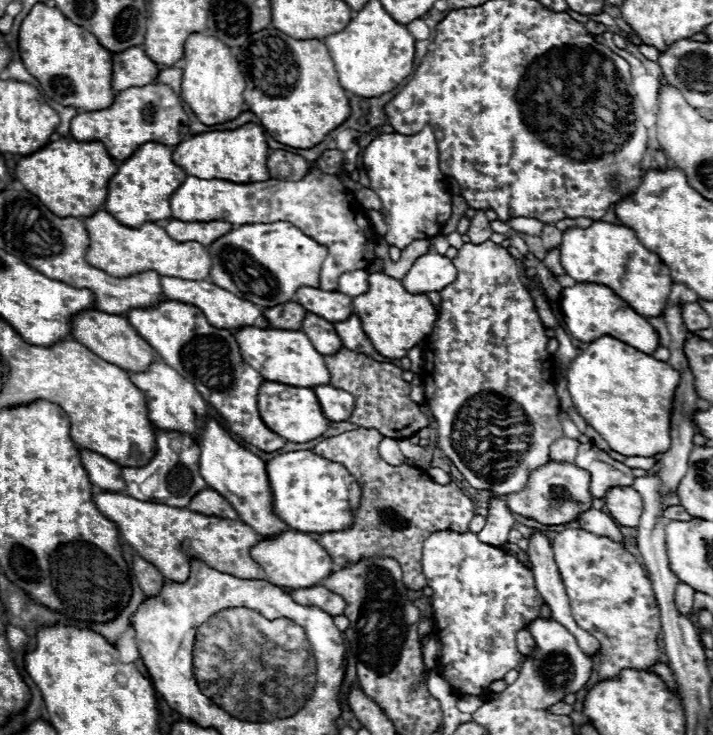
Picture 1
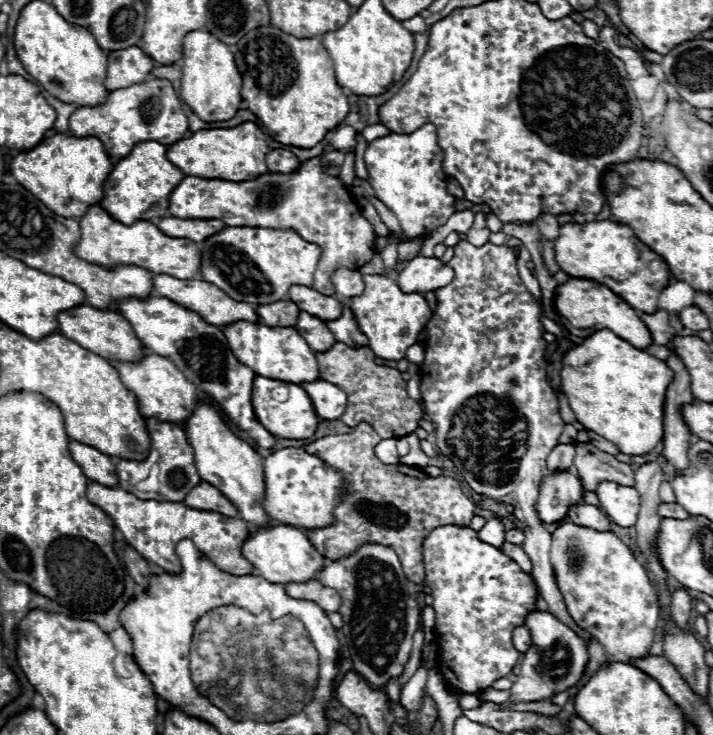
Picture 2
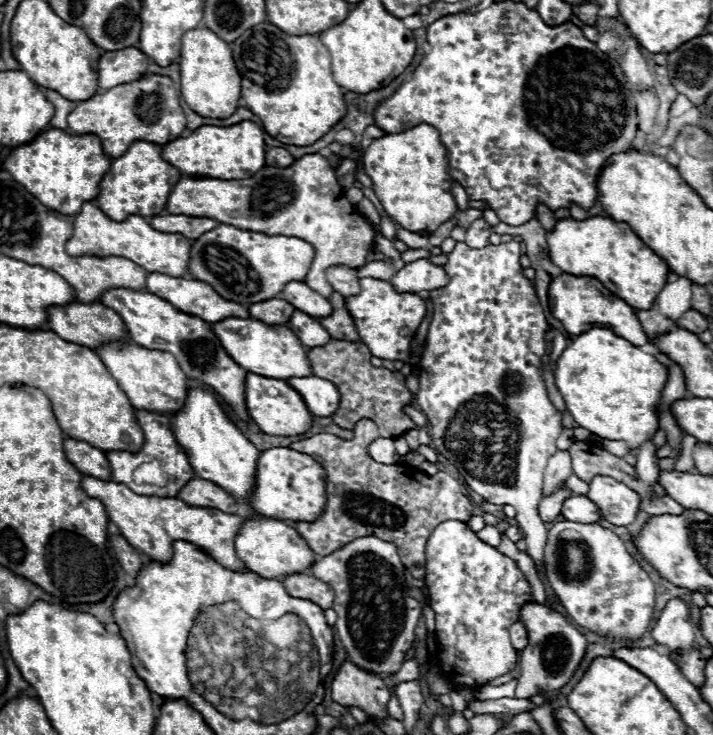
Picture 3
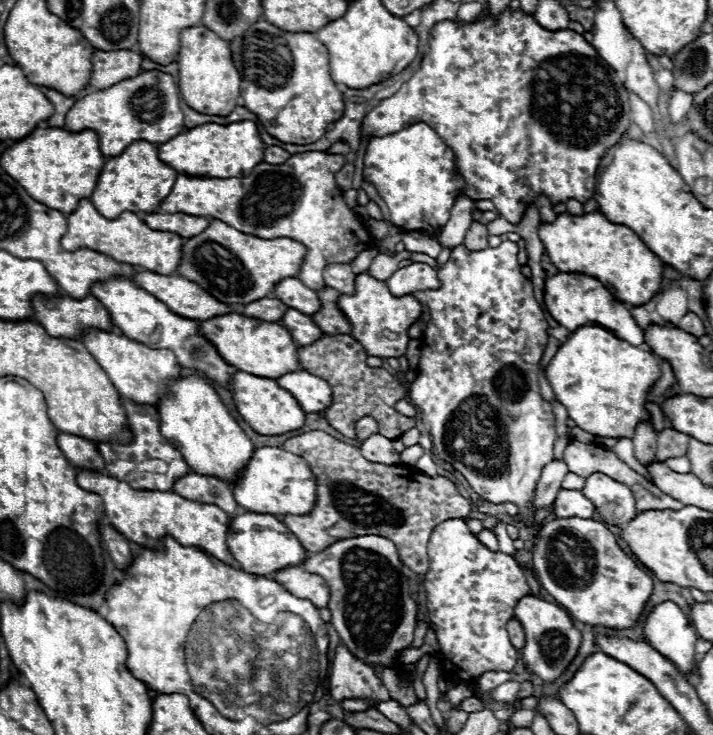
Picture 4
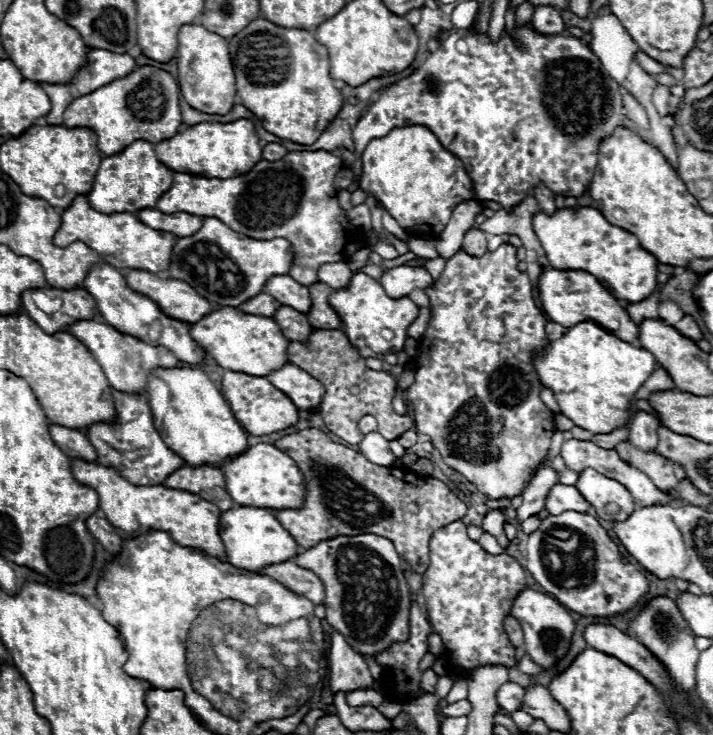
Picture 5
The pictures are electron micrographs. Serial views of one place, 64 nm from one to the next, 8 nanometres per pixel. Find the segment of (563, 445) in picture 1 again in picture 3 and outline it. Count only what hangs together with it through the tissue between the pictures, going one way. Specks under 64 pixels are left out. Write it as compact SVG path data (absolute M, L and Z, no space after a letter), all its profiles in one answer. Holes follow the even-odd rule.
M556 450L552 458L548 458L548 466L544 470L544 494L552 494L572 472L572 460L568 450Z

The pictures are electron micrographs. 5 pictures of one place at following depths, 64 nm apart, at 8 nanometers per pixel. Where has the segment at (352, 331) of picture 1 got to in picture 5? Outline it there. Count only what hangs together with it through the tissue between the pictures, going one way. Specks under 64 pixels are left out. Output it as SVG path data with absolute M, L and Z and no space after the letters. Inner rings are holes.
M322 282L310 286L310 296L312 296L312 310L306 314L308 322L314 328L320 330L342 330L342 320L336 314L336 310L330 306L328 298L334 290Z

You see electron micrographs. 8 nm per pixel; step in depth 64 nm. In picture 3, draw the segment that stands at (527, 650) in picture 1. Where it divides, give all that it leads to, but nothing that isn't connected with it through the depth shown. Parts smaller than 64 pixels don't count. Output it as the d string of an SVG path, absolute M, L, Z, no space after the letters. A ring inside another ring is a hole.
M516 622L510 626L510 640L516 650L524 650L528 646L528 632L522 622Z

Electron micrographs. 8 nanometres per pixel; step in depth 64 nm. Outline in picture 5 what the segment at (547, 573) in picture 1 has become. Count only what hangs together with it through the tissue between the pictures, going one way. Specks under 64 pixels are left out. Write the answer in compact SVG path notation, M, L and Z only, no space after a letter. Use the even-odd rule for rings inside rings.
M504 242L500 244L494 252L484 252L482 256L470 256L466 254L462 248L446 262L446 268L442 270L440 278L436 280L436 284L432 288L426 288L426 294L430 298L430 310L432 310L432 318L428 322L428 328L420 340L420 348L418 348L418 358L414 364L414 384L404 392L406 396L406 404L412 410L412 420L414 420L414 430L418 434L426 434L432 442L432 446L440 452L442 460L454 468L456 472L460 472L462 476L466 476L482 494L486 494L492 500L500 500L500 498L516 498L522 494L522 490L526 488L526 484L534 478L534 470L538 468L538 464L548 456L548 448L552 442L552 434L556 430L554 424L554 412L540 400L540 380L536 374L536 368L532 364L534 354L542 352L548 346L548 334L546 334L546 316L544 312L536 306L534 298L532 298L532 284L528 280L528 276L524 272L518 270L518 258L516 258L516 246Z

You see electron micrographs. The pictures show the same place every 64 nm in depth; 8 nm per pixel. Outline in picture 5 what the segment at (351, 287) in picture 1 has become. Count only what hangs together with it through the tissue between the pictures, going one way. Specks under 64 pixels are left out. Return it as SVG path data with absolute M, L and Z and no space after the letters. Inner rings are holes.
M334 262L334 264L324 264L318 270L318 280L322 284L332 286L334 290L342 290L344 286L348 286L352 278L352 270L346 262Z

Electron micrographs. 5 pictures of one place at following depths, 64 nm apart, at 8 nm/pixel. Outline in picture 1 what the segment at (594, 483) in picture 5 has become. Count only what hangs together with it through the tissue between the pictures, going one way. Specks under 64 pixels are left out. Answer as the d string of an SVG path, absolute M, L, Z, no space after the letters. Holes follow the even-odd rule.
M612 488L606 494L606 506L618 524L628 528L636 528L640 524L644 502L634 488Z

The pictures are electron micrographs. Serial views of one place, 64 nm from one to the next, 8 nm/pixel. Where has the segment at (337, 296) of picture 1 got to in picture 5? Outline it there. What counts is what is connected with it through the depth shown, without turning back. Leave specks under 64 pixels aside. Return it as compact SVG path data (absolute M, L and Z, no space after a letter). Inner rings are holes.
M272 276L266 282L264 288L266 294L270 294L272 298L276 298L280 304L284 306L292 306L304 314L308 314L308 310L312 308L312 300L310 300L310 290L302 284L298 284L294 278L290 276Z

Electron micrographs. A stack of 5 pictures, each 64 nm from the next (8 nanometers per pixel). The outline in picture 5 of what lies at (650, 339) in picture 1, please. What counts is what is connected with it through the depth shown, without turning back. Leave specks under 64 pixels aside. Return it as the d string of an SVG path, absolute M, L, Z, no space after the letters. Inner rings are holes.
M544 270L538 286L542 308L548 314L548 318L556 324L572 328L580 322L596 322L598 326L614 332L614 336L618 336L624 342L638 342L640 328L630 320L626 308L620 306L618 300L592 274L582 270Z

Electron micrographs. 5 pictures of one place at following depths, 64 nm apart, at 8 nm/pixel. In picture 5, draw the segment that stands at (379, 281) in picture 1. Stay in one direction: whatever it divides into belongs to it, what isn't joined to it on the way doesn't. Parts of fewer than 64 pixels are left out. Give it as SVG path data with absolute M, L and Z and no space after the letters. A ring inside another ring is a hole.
M362 272L354 274L350 280L350 286L346 290L336 290L330 296L330 306L340 314L342 324L344 324L344 334L360 350L364 358L384 358L390 352L402 352L404 342L408 338L406 328L416 320L420 308L408 298L390 298L386 296L382 284ZM384 330L392 332L392 338L386 340L382 336Z

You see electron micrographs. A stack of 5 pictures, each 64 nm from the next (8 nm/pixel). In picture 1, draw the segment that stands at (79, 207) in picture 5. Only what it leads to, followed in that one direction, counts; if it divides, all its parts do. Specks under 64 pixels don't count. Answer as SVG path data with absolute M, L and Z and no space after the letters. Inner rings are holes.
M98 210L94 216L84 218L84 226L90 236L90 248L86 260L110 276L124 278L138 272L154 270L160 276L174 276L182 280L206 280L210 276L212 258L210 252L198 242L176 242L172 240L164 228L148 222L140 228L122 226L112 214L106 210Z

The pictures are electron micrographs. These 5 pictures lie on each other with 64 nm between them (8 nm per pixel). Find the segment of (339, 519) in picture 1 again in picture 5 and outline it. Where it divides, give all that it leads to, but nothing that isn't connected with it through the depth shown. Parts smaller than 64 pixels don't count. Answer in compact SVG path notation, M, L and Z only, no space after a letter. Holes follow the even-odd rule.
M270 444L250 446L242 456L224 464L222 474L226 478L226 490L234 504L256 506L268 510L290 510L300 508L306 502L304 476L296 462L282 450Z

